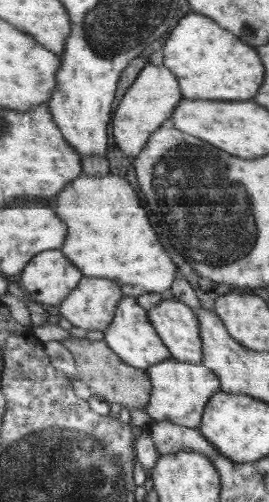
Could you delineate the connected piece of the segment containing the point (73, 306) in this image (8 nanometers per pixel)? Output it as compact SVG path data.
M83 277L80 285L59 305L60 316L85 330L105 330L112 324L124 298L120 286L107 278Z

